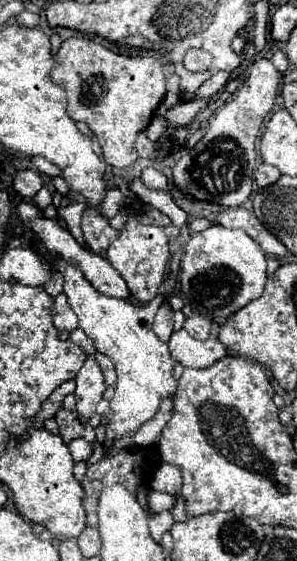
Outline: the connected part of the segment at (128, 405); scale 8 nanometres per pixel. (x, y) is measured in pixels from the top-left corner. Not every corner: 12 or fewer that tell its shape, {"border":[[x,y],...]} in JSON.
{"border":[[180,256],[146,305],[64,273],[68,305],[116,365],[106,447],[176,393],[174,359],[152,323],[174,291]]}

